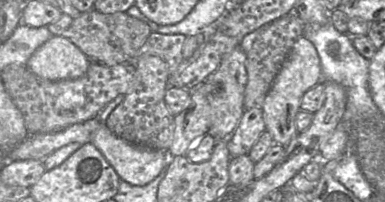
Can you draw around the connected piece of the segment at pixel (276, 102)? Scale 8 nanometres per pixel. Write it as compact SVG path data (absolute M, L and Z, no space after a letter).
M300 37L275 77L261 108L266 131L272 135L275 144L286 146L299 134L295 118L300 111L301 99L307 90L321 83L322 78L320 57L315 46L308 39Z

